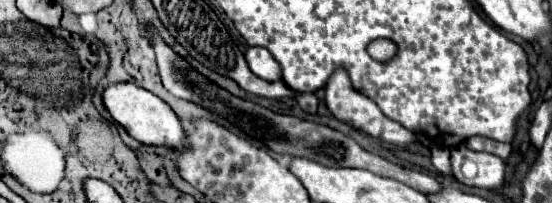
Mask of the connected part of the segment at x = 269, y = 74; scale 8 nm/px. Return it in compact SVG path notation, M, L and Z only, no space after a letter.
M255 46L255 48L249 48L245 52L245 58L247 58L247 64L249 64L251 72L257 74L259 78L263 78L263 80L279 80L281 78L279 62L275 62L271 58L269 50L263 50L263 48Z

